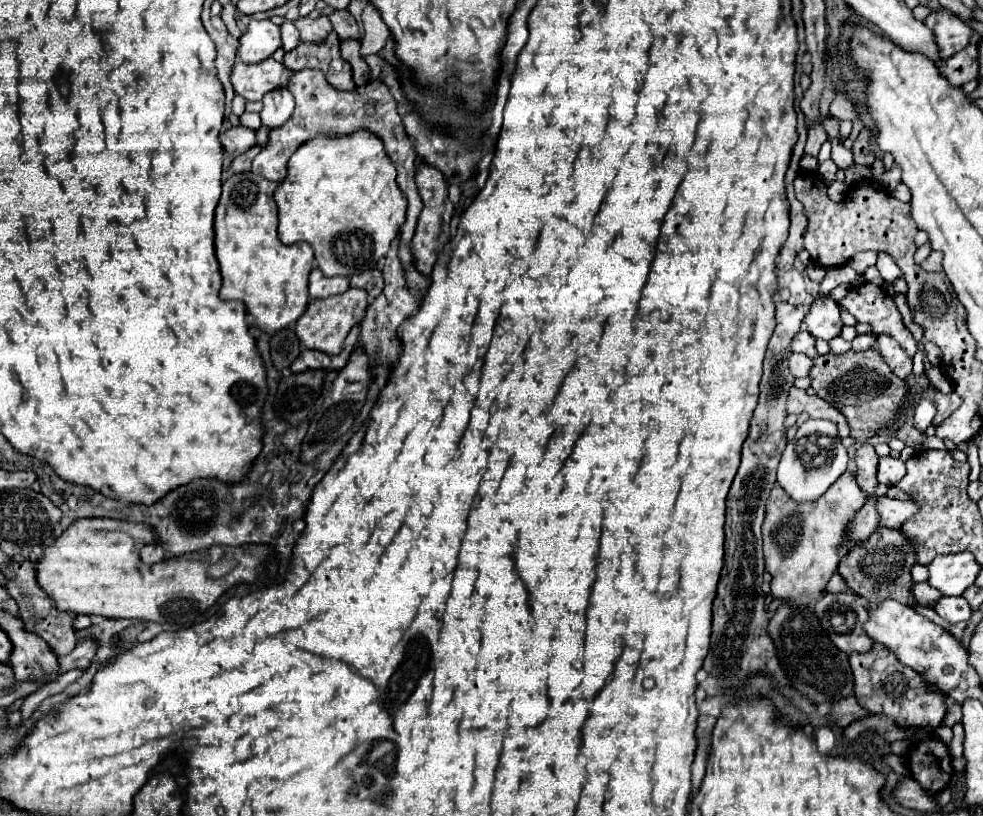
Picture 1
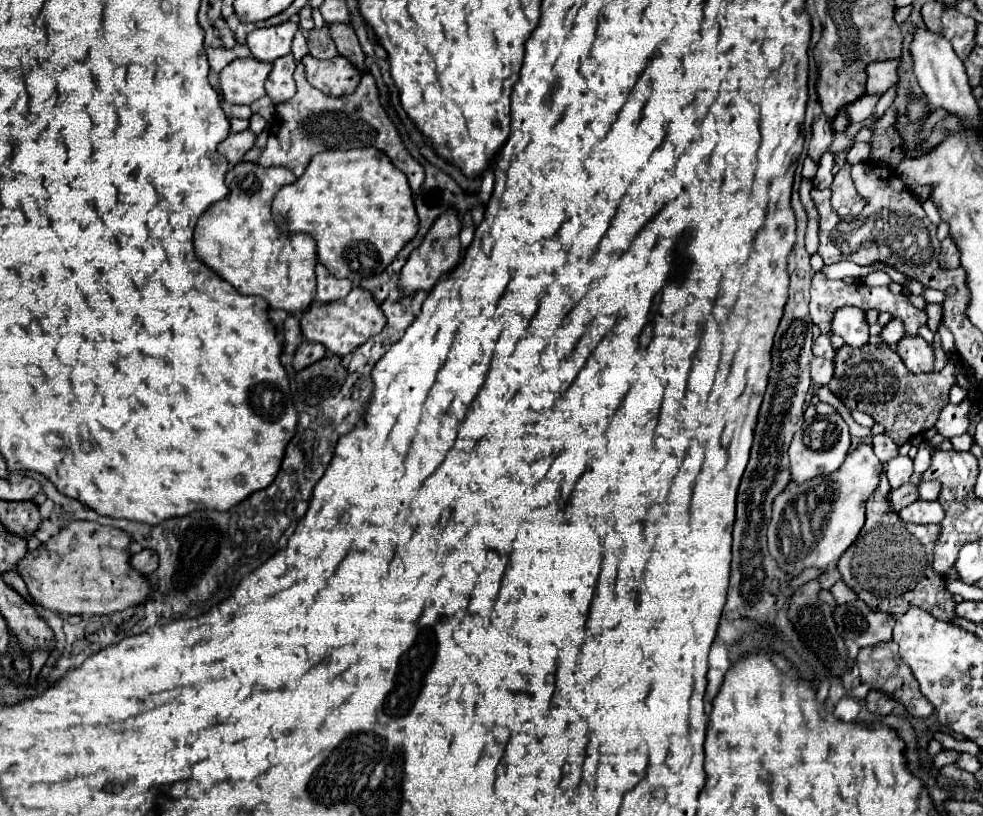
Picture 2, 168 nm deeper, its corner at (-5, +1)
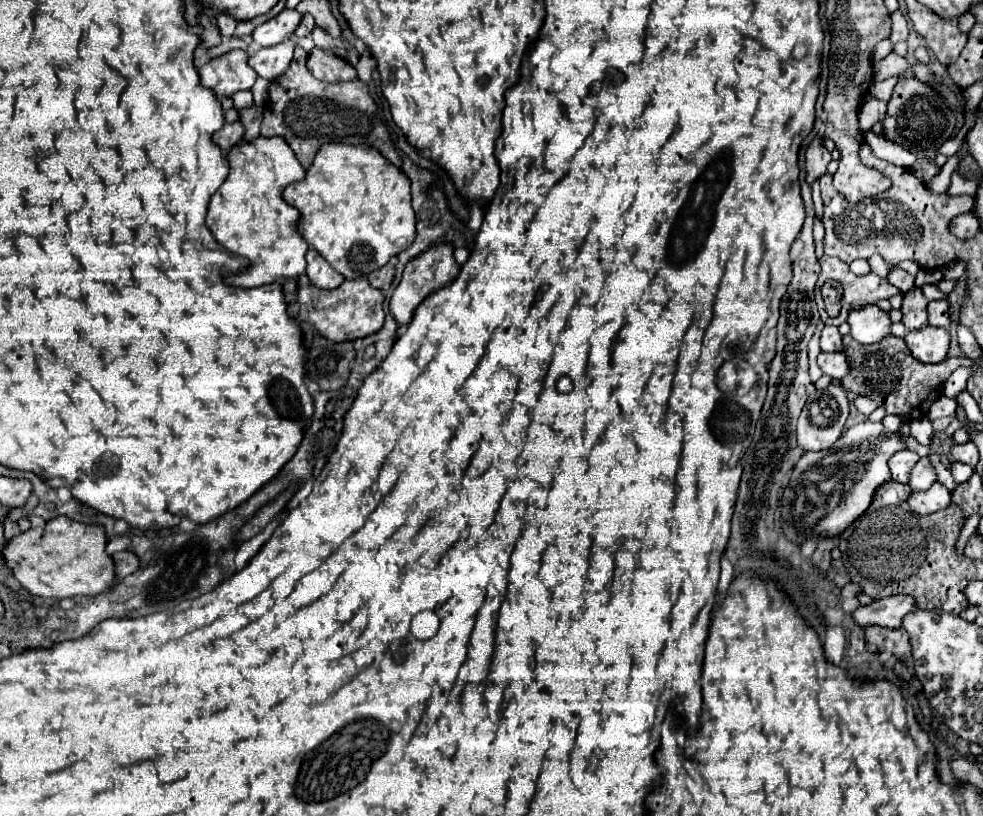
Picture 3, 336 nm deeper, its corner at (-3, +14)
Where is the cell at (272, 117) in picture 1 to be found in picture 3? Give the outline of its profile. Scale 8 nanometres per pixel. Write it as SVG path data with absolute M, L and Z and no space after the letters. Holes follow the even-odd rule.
M290 38L278 46L262 48L254 56L250 56L250 66L258 72L258 76L266 80L274 80L276 76L282 76L286 68L290 68L290 60L296 48L296 40Z

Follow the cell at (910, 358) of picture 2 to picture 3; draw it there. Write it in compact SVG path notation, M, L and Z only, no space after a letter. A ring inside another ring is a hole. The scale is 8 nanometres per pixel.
M926 326L926 328L920 328L918 332L908 332L904 336L904 342L908 344L908 348L916 356L916 360L936 364L946 358L950 334L946 328Z

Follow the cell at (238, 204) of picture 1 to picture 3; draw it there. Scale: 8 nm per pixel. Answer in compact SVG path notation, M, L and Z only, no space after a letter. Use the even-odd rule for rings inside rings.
M256 138L252 142L238 142L230 152L228 152L228 162L230 162L230 174L222 182L222 186L212 194L210 204L208 204L208 214L206 214L206 226L214 234L216 242L220 242L228 252L234 252L242 258L248 260L248 268L242 272L226 274L224 280L226 284L234 286L244 286L244 288L254 288L254 286L264 286L272 282L284 282L284 280L296 280L306 272L306 260L304 254L308 250L308 244L304 236L300 234L300 212L286 204L282 198L282 190L296 180L304 178L304 168L296 160L294 152L288 148L288 144L282 138Z

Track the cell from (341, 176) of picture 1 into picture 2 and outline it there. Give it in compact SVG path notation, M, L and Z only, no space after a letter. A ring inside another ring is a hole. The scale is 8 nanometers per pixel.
M364 147L364 149L350 149L350 151L324 151L324 153L318 153L316 157L312 157L312 161L308 163L308 169L304 171L304 175L292 183L292 185L286 185L282 187L276 197L274 197L274 217L278 223L282 223L282 227L286 231L304 231L308 235L314 237L316 245L318 245L318 261L338 279L350 279L354 285L358 285L362 279L366 277L374 277L374 275L380 275L386 271L386 267L394 261L394 257L414 239L416 231L418 231L418 217L416 217L416 209L412 205L412 191L408 187L408 181L404 177L404 173L400 173L390 161L386 155L382 155L380 151L372 149L372 147Z

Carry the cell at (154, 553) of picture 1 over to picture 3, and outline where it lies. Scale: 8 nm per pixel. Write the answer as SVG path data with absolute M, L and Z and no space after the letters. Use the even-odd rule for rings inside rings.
M130 550L116 552L116 554L112 554L112 558L114 558L114 564L116 564L116 576L120 580L134 574L140 568L138 556L134 556L134 552L130 552Z

